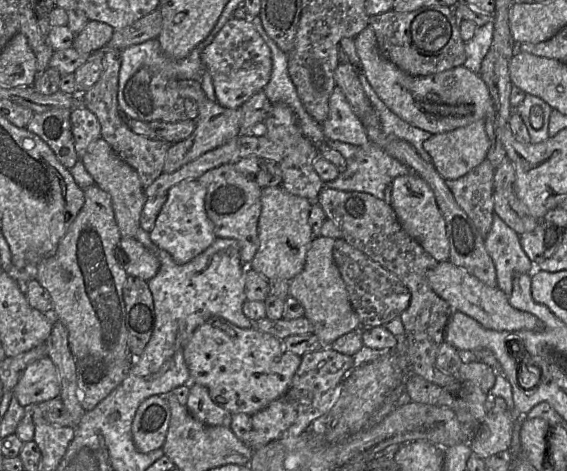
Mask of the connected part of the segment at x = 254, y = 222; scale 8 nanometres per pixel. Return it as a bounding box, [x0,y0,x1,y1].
[197,163,262,269]

